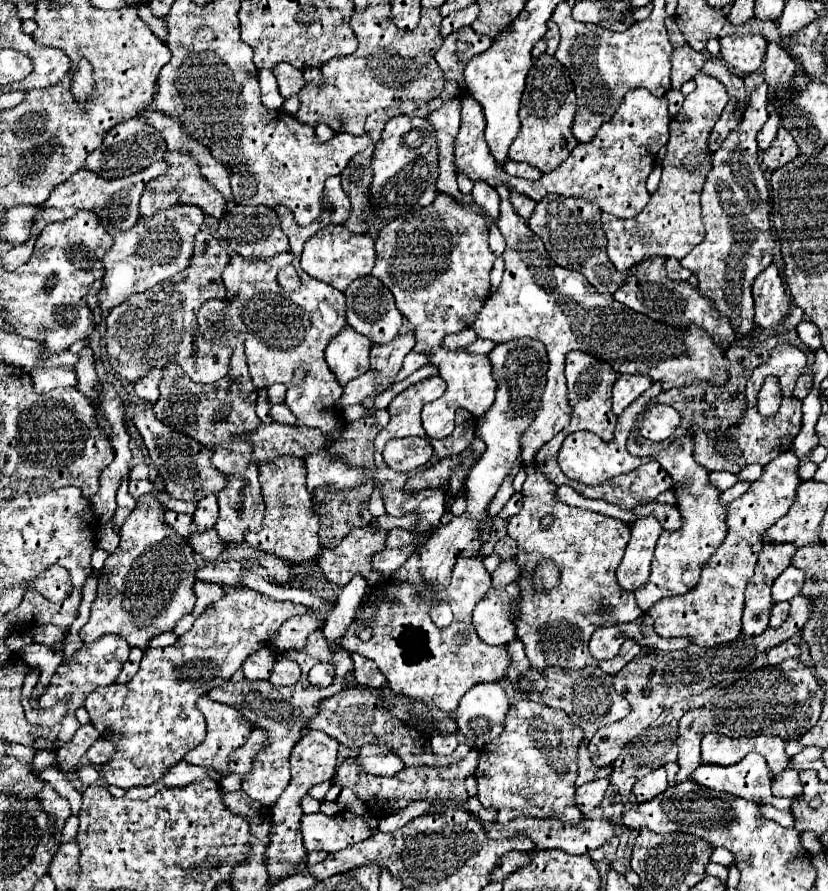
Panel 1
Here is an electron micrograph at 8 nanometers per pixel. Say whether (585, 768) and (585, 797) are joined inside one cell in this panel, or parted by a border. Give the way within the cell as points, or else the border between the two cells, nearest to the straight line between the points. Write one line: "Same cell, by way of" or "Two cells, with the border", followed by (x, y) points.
Two cells, with the border (577, 787), (581, 787), (582, 785), (584, 785), (584, 783), (589, 783), (595, 781), (596, 779), (609, 778)

